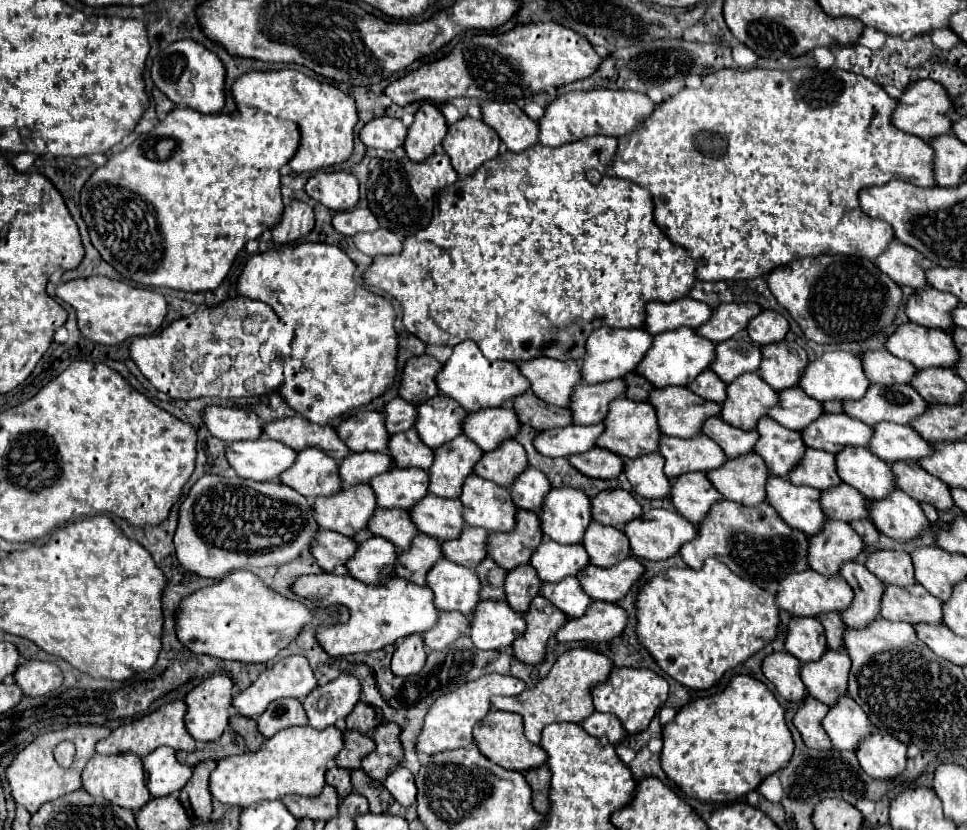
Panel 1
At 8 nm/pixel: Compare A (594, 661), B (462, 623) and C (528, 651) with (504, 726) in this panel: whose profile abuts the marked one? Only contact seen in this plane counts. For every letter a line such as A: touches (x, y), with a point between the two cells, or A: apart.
A: touches (522, 723)
B: apart
C: apart

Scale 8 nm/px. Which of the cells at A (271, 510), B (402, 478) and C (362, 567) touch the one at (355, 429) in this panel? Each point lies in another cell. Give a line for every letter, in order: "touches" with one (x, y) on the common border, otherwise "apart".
A: apart
B: apart
C: apart

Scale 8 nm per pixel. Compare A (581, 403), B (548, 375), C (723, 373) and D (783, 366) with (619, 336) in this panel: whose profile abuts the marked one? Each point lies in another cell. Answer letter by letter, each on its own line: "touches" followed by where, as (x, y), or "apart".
A: touches (602, 381)
B: touches (579, 371)
C: apart
D: apart

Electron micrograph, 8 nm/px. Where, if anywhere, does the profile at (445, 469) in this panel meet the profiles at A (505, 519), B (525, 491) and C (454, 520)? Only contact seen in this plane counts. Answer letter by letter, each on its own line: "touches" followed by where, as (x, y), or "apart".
A: touches (462, 485)
B: apart
C: touches (442, 496)

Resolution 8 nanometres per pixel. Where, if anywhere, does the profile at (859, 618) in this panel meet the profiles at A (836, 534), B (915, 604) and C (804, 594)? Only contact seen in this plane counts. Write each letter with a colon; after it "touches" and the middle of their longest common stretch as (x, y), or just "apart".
A: touches (842, 564)
B: touches (879, 600)
C: touches (850, 588)

